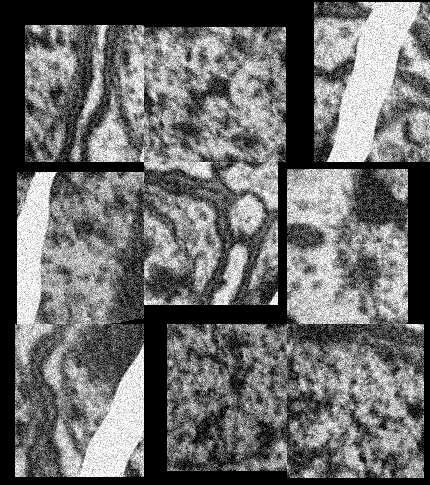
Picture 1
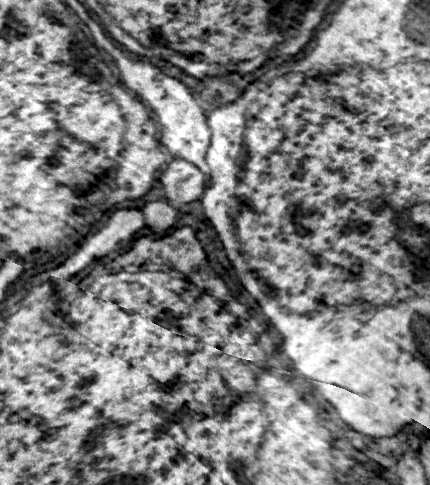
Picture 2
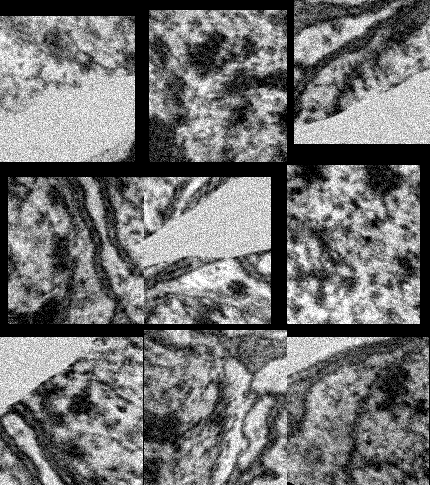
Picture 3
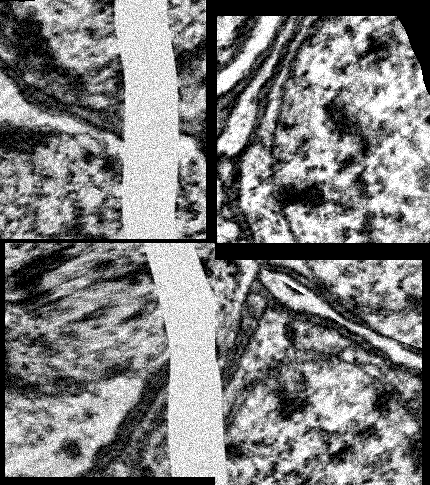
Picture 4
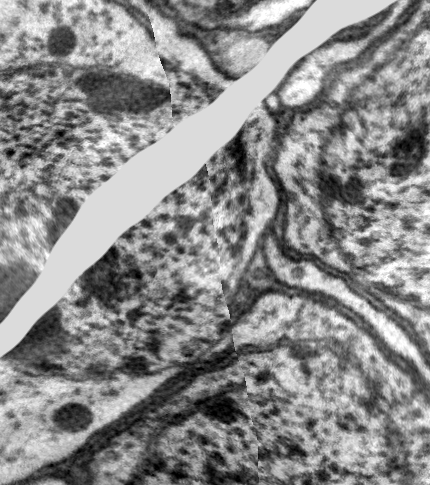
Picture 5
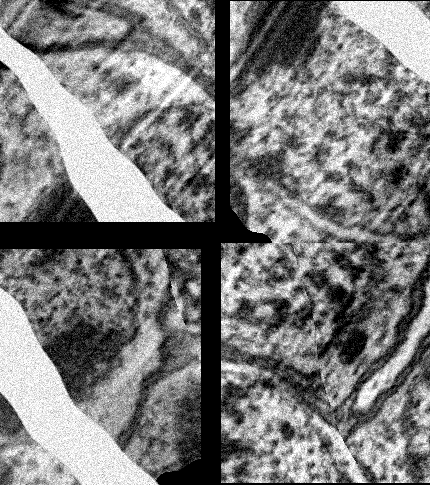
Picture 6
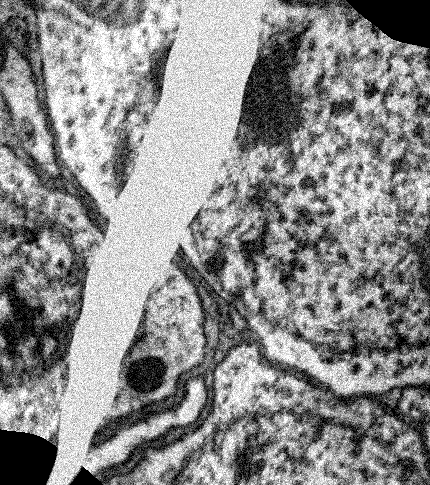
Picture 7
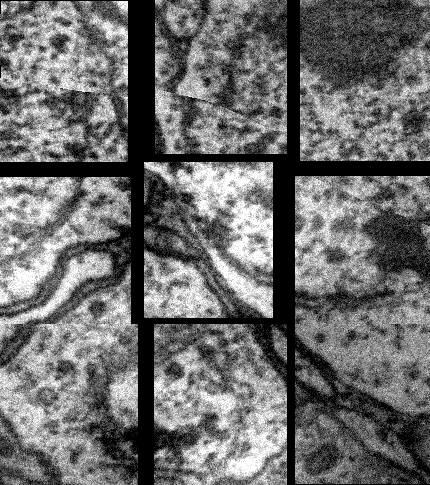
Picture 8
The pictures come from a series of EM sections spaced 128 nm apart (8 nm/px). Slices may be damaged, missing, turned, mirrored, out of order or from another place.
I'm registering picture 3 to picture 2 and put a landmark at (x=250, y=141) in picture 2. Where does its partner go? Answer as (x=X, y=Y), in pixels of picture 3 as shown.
(x=206, y=413)

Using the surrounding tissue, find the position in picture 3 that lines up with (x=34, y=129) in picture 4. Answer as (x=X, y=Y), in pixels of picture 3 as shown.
(x=190, y=337)

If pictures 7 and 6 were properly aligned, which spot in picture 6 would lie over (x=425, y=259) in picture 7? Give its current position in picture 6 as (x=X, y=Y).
(x=71, y=331)

